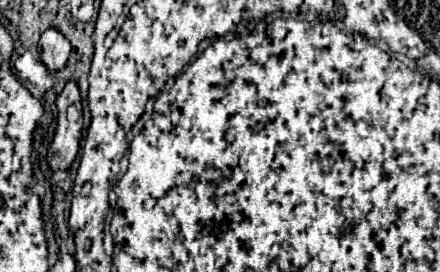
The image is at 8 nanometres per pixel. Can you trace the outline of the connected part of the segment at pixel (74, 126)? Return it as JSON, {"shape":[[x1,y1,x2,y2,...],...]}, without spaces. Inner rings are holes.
{"shape":[[68,81,56,99,58,127,48,149,52,169,68,169,80,149,82,137,82,97,76,81]]}

